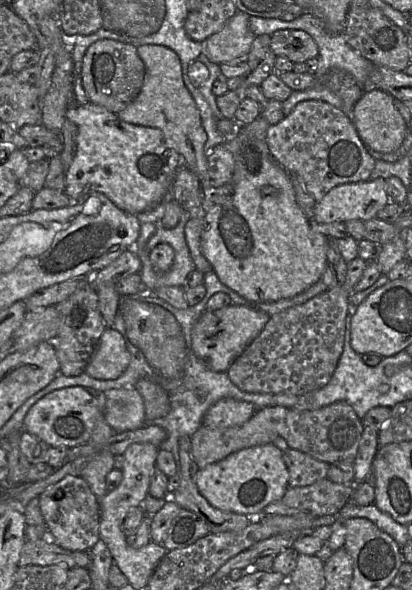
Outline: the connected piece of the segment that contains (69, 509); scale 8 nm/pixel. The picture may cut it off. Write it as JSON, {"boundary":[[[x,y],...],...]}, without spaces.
{"boundary":[[[65,476],[39,496],[41,514],[49,538],[65,550],[89,552],[99,540],[100,505],[81,476]]]}

